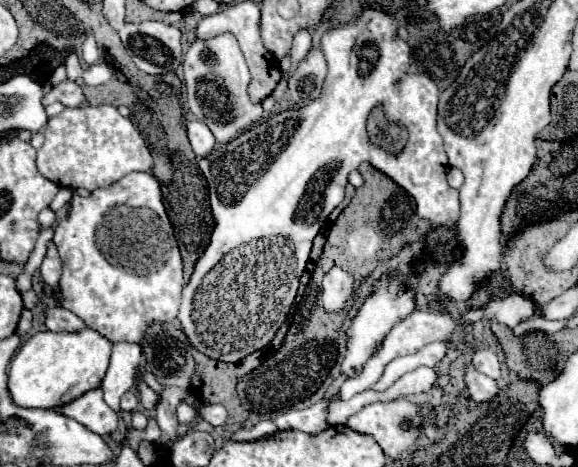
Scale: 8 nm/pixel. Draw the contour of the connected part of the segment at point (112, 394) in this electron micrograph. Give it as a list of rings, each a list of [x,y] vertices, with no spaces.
[[[117,342],[113,346],[111,364],[107,370],[107,376],[101,382],[101,388],[105,392],[105,402],[119,412],[119,400],[125,392],[131,390],[131,386],[137,382],[135,370],[141,364],[141,346],[129,344],[129,342]]]

